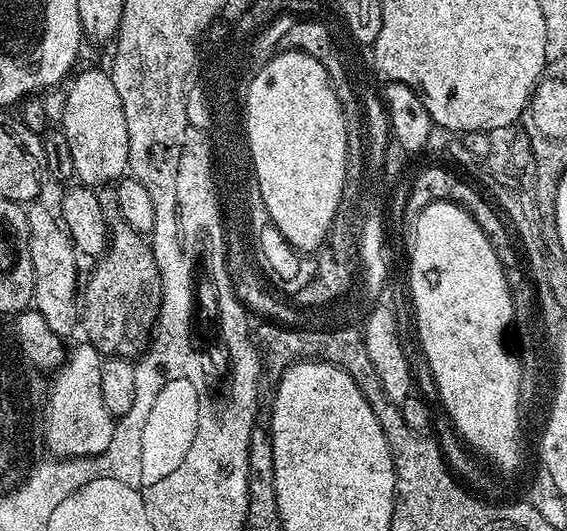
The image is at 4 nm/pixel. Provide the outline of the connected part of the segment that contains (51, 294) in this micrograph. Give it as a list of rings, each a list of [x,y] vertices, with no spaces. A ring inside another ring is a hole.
[[[32,202],[26,205],[26,209],[31,231],[29,254],[33,254],[35,271],[34,311],[39,312],[41,318],[45,318],[45,323],[52,328],[53,334],[70,338],[81,324],[81,304],[77,299],[81,292],[80,257],[60,217],[50,207],[42,202]]]

